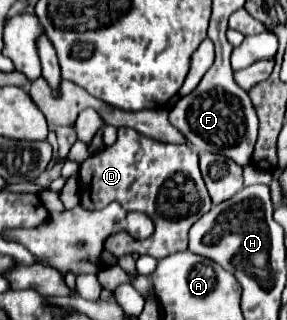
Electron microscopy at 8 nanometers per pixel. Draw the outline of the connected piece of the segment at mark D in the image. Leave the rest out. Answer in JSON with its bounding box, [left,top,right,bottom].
[80,128,212,260]

